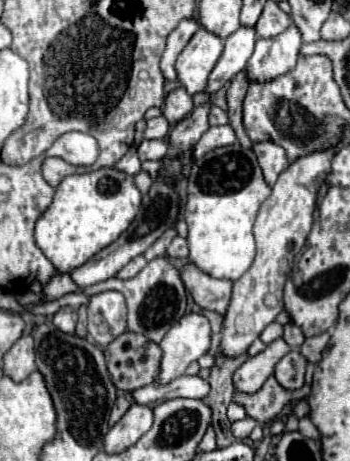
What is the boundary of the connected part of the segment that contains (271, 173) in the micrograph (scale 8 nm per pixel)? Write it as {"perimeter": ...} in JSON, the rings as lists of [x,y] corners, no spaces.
{"perimeter":[[[272,140],[266,142],[256,142],[252,146],[254,154],[258,156],[258,164],[262,166],[264,178],[270,186],[274,186],[278,174],[288,166],[288,158],[286,158],[286,150],[282,146],[278,146]]]}

